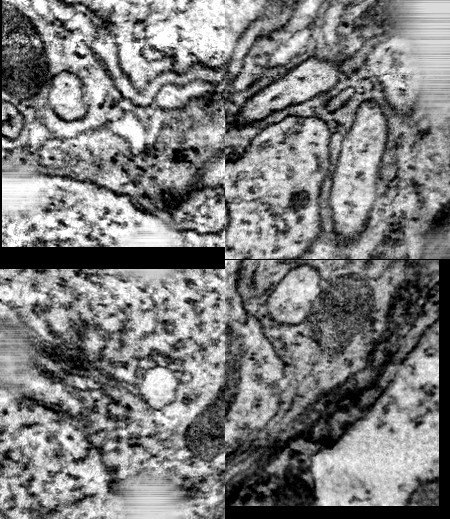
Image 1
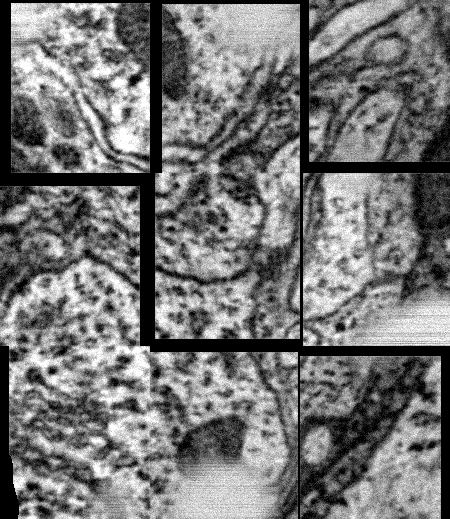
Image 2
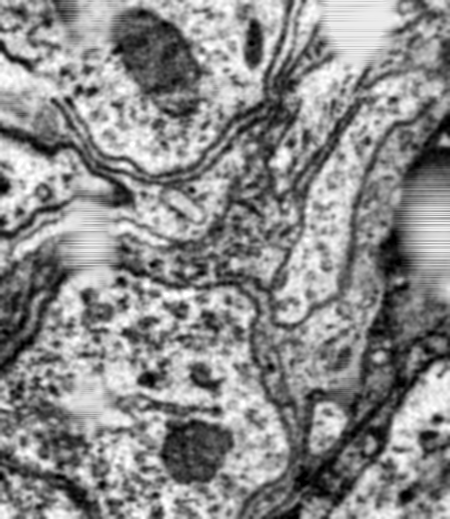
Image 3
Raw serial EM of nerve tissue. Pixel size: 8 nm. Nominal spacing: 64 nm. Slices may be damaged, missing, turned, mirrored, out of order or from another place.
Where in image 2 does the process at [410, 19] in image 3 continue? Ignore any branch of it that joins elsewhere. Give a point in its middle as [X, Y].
[368, 14]

